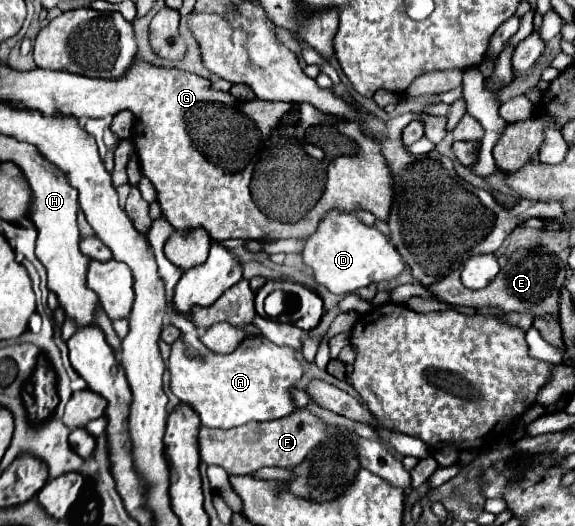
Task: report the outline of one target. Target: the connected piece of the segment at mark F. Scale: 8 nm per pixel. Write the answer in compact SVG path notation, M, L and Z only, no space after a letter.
M297 408L293 414L255 424L247 422L237 428L217 430L217 428L199 428L199 458L205 464L217 464L227 472L235 474L253 474L263 466L279 466L279 468L295 468L301 464L307 454L323 444L327 438L327 424L317 418L313 412Z

